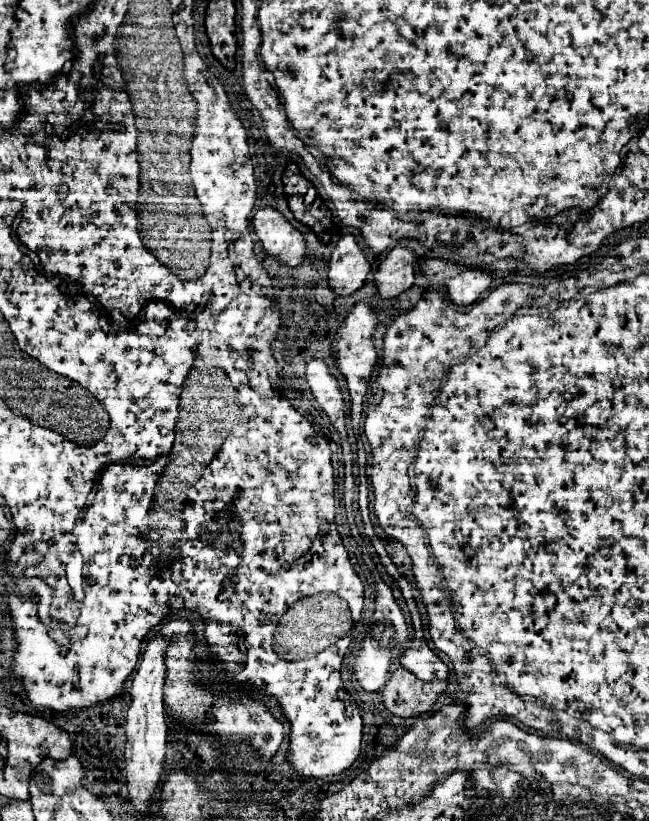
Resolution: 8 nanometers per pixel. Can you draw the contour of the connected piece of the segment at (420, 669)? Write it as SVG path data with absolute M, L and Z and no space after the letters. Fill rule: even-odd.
M423 637L412 640L411 649L407 649L407 653L403 653L401 657L401 665L415 673L415 677L419 677L421 681L439 681L449 677L447 665Z

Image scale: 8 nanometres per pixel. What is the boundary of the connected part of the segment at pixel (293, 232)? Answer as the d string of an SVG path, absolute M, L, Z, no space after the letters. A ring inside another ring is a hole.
M259 209L253 217L253 227L257 239L263 243L263 249L275 255L281 263L295 267L305 261L305 235L299 229L295 229L277 209Z

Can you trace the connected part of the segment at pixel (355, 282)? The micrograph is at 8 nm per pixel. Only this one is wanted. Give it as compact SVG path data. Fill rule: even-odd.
M351 233L343 235L331 253L329 285L339 295L347 297L365 285L369 273L371 273L371 263L367 261L363 249L359 247L355 235Z

